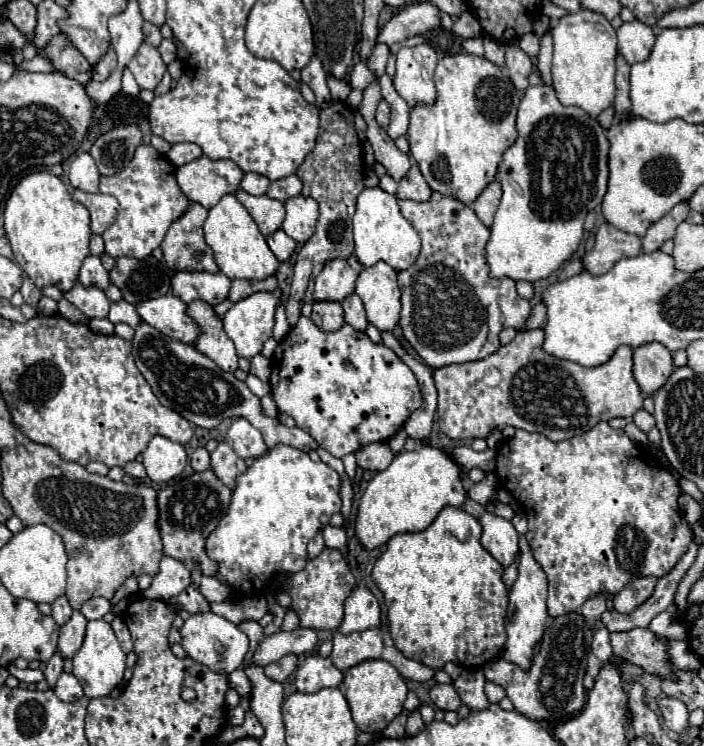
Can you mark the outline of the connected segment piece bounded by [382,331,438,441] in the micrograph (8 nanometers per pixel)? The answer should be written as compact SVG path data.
M384 331L382 341L384 341L384 345L388 345L390 349L394 349L398 353L398 357L414 371L414 375L418 379L418 385L420 385L420 391L422 391L422 405L420 405L420 409L416 409L408 417L408 421L404 423L404 431L408 433L408 437L412 437L416 441L418 439L426 441L430 431L432 431L432 421L434 421L434 413L436 413L436 397L438 397L436 385L434 385L434 379L432 379L432 371L430 371L428 365L424 365L424 363L416 361L412 355L408 355L392 333Z

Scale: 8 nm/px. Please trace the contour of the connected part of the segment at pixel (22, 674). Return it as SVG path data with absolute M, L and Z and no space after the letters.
M14 663L8 667L8 673L12 675L12 677L16 677L20 683L40 683L42 679L44 679L44 673L40 671L40 669L18 669Z

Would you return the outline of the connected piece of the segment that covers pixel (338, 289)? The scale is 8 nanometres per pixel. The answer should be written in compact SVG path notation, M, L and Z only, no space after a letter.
M352 255L348 259L332 259L324 265L320 275L316 277L314 285L314 299L316 301L342 301L346 295L354 291L354 283L358 273L364 267Z

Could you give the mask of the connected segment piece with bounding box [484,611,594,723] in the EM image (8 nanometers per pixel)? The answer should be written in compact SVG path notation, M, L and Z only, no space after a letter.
M566 613L562 617L552 619L550 627L546 627L540 653L528 671L506 659L494 659L484 667L486 681L494 681L506 689L508 699L514 703L516 711L534 721L562 723L574 717L586 701L586 689L582 687L582 679L586 673L586 655L590 653L594 629L586 629L586 621L582 621L580 613Z

